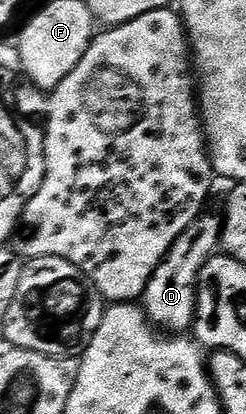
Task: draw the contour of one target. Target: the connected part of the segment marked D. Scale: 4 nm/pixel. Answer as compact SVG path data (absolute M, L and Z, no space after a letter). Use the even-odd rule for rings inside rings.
M221 215L199 216L192 222L192 226L188 226L188 230L184 230L184 234L180 234L180 238L176 238L160 266L156 266L142 295L140 307L150 319L150 323L163 333L186 334L193 329L198 305L198 275L203 265L219 251L223 223Z

